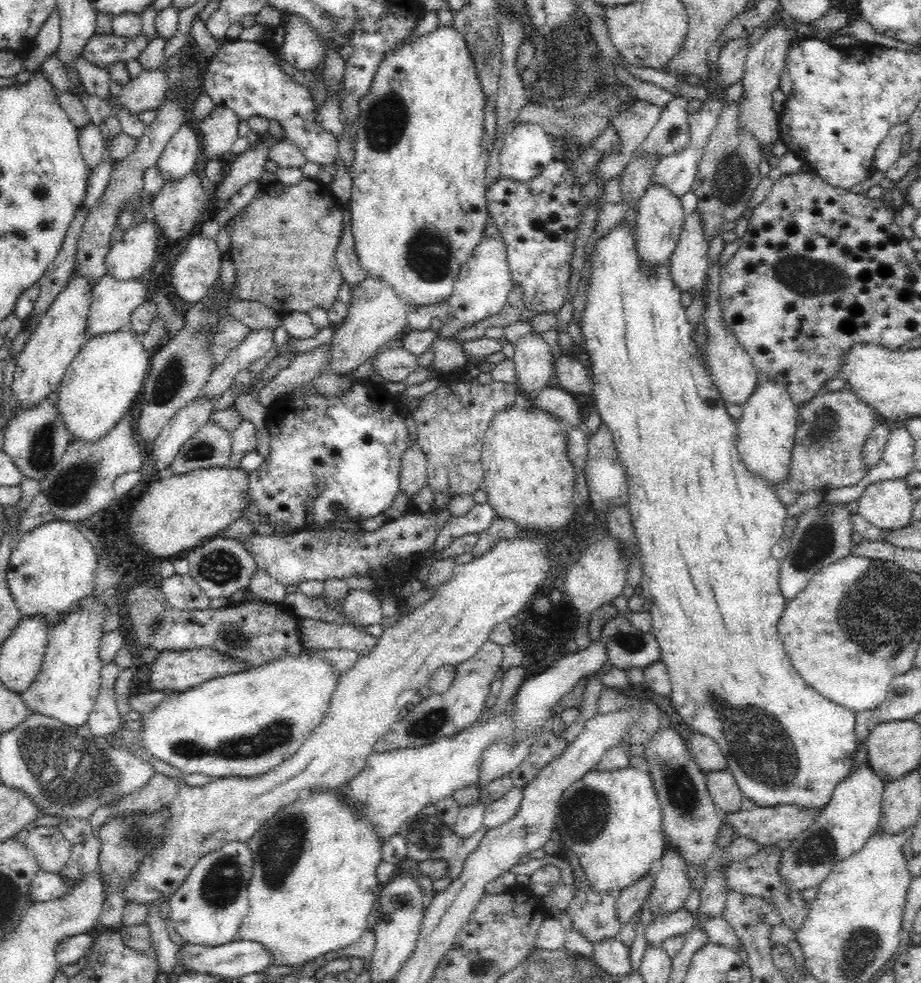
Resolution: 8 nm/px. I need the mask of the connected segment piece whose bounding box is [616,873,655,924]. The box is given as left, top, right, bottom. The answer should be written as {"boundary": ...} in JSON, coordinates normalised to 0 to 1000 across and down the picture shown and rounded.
{"boundary":[[[702,888],[695,895],[691,895],[688,899],[673,905],[671,916],[669,916],[669,929],[675,940],[696,926],[696,922],[705,914],[710,899],[711,895],[708,889]]]}

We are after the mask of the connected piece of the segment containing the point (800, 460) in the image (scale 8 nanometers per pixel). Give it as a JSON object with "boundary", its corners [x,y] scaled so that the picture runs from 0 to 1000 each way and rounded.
{"boundary":[[[920,396],[910,399],[888,399],[884,405],[868,412],[860,462],[858,462],[858,474],[856,474],[853,484],[848,489],[845,489],[841,494],[847,510],[856,515],[869,503],[873,503],[877,498],[895,498],[895,503],[897,503],[903,496],[932,492],[948,477],[948,474],[944,474],[939,470],[937,459],[942,443],[949,437],[952,428],[952,421],[948,415],[944,411],[934,408]]]}

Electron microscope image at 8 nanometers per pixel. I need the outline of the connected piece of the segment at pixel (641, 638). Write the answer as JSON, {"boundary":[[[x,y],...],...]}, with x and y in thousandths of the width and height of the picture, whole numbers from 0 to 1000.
{"boundary":[[[669,624],[659,629],[654,634],[647,652],[658,660],[659,678],[699,681],[717,670],[713,649],[707,643],[693,641],[684,634],[680,624]]]}

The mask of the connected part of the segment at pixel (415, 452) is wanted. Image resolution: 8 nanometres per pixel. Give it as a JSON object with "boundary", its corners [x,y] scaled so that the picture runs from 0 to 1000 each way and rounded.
{"boundary":[[[453,447],[445,448],[444,452],[436,462],[434,497],[446,506],[464,492],[464,467]]]}

